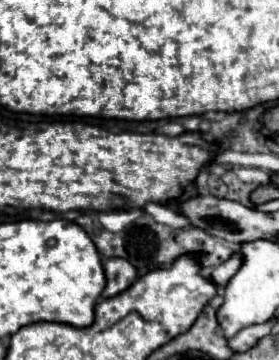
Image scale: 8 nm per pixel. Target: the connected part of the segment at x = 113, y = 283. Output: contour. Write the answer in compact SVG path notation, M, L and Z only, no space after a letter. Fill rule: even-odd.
M110 258L104 264L104 270L106 270L106 280L108 280L106 288L102 292L104 298L124 292L136 280L136 268L128 260L122 260L122 258Z

